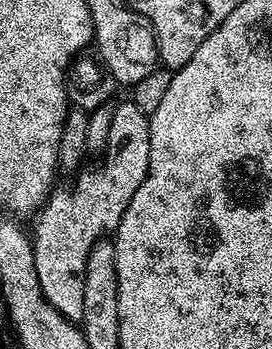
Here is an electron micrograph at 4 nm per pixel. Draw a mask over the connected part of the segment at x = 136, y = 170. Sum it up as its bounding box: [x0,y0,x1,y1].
[32,101,150,321]

